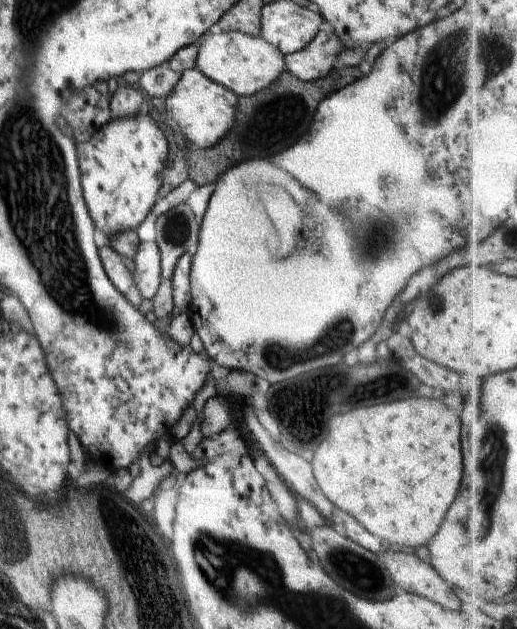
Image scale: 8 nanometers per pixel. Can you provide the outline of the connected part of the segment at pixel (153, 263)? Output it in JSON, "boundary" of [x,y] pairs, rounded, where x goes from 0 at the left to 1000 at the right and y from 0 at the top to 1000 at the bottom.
{"boundary":[[[271,385],[259,415],[257,442],[275,472],[294,475],[306,463],[311,445],[311,405],[302,385]]]}

